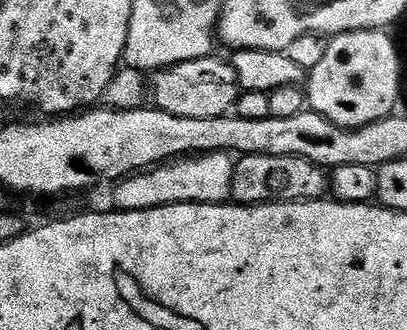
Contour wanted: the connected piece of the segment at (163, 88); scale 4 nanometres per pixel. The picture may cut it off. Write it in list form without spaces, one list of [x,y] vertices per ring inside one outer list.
[[[211,56],[200,60],[188,60],[184,64],[176,64],[166,70],[157,71],[148,82],[149,97],[151,99],[154,97],[153,105],[172,116],[188,116],[192,120],[204,120],[212,116],[229,115],[233,111],[230,109],[238,102],[238,94],[240,95],[238,76],[233,65],[227,59],[225,62],[224,59],[218,57]]]

